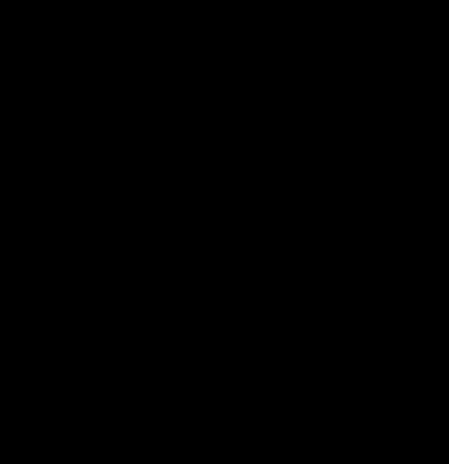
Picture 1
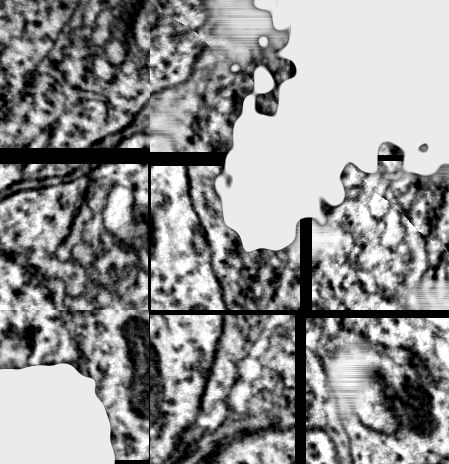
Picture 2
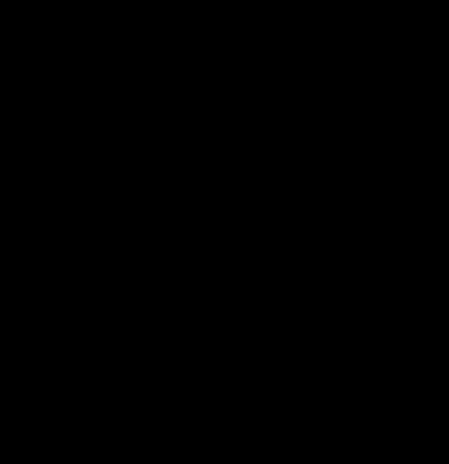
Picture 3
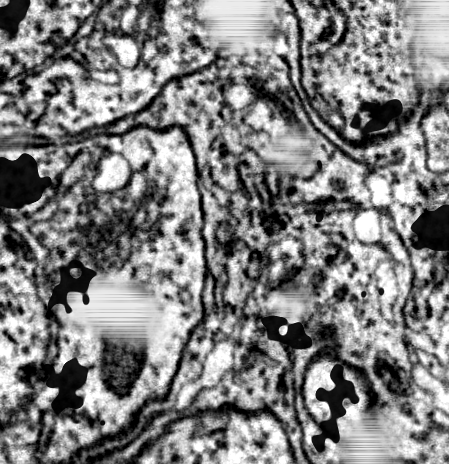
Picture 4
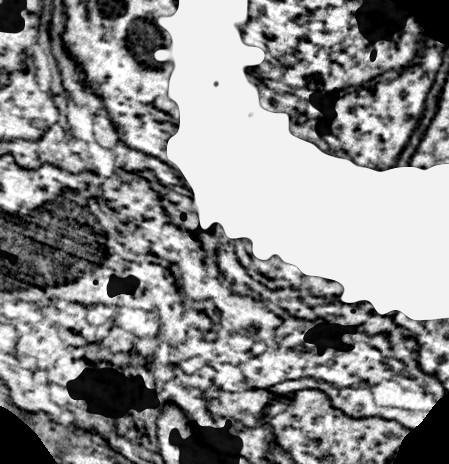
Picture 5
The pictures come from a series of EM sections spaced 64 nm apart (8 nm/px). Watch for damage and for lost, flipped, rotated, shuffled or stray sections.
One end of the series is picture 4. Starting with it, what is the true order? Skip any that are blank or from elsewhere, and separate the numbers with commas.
4, 2, 5

